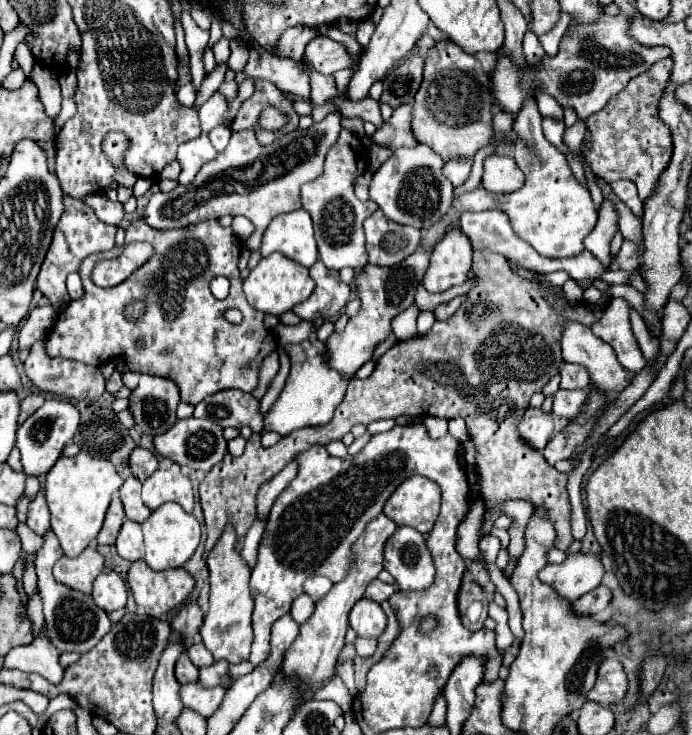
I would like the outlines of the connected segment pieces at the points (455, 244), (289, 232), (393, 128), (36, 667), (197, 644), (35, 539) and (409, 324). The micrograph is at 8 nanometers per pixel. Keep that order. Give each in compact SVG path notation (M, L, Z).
M457 229L449 231L433 249L429 267L423 277L423 285L429 293L443 293L453 285L461 285L467 279L467 271L473 263L473 247L467 235Z
M303 209L277 215L263 233L261 257L281 253L303 267L311 267L317 261L317 245L313 237L311 215Z
M397 107L393 117L375 131L373 141L391 151L397 151L399 147L413 147L415 139L411 137L411 107Z
M41 635L29 645L15 647L5 655L7 669L19 669L25 673L39 673L53 685L59 685L63 679L63 667L59 665L59 651L47 643L47 637Z
M199 639L193 641L193 643L187 647L187 655L189 655L189 659L191 659L197 667L205 667L205 665L211 665L211 663L213 663L211 651L209 651Z
M17 527L17 535L19 535L19 539L21 539L21 543L23 543L23 549L27 551L27 553L37 553L43 545L43 539L37 535L37 533L33 533L29 527Z
M413 303L407 311L401 311L401 313L393 319L391 327L393 327L393 333L395 333L397 339L407 339L407 337L417 335L417 325L415 325L417 315L419 315L419 309L417 309L417 305Z

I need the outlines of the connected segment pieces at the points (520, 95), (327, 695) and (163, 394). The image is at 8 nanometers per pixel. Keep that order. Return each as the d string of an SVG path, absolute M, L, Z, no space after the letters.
M603 15L595 27L583 27L583 31L575 31L575 35L561 39L557 57L549 59L545 57L543 63L535 71L529 71L525 65L525 71L517 71L509 59L499 57L497 67L493 71L493 85L495 85L495 101L505 109L517 115L519 107L523 105L525 95L533 95L535 87L541 85L551 97L557 97L557 101L565 107L573 107L579 115L579 119L587 119L595 111L603 109L605 103L619 93L627 85L627 81L651 67L651 63L669 57L671 51L667 47L645 47L637 43L629 33L629 19L627 15L609 17Z
M337 679L335 683L327 683L327 687L321 687L321 689L315 693L315 699L331 699L331 701L335 701L343 711L349 711L349 707L351 707L351 697L349 697L347 687L343 685L341 679Z
M143 373L137 389L129 397L137 425L147 435L163 435L177 421L177 405L179 405L179 387L171 379L163 379L157 375Z

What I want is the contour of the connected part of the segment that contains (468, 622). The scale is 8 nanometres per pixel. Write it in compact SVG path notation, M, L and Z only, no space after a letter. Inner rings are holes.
M467 573L463 577L463 587L459 591L459 615L463 619L463 625L475 631L481 629L483 621L487 619L487 605L489 605L487 593Z

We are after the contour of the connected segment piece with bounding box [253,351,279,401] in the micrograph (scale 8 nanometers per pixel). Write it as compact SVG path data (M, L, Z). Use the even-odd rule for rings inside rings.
M273 351L265 361L263 361L263 371L259 373L259 387L253 391L253 397L257 399L257 401L261 401L263 399L263 395L267 393L267 389L269 389L269 385L271 385L271 381L275 379L275 375L277 375L277 371L279 371L279 355L277 355L277 351Z

